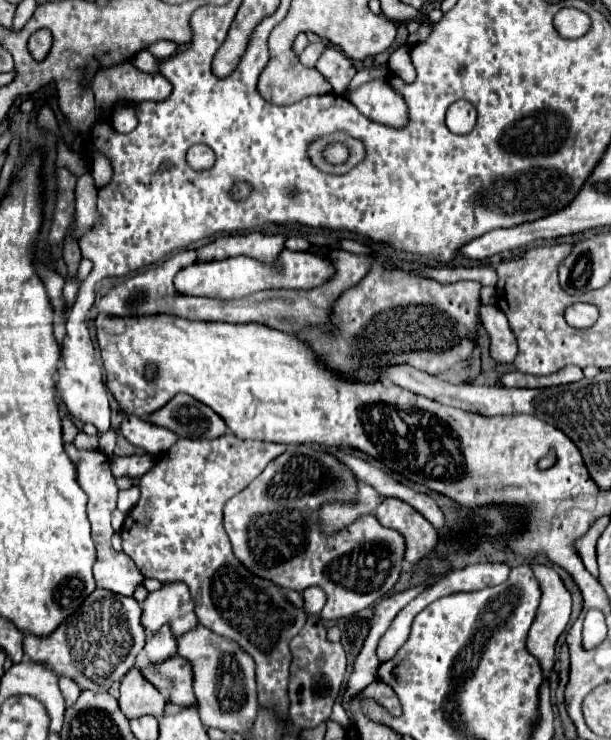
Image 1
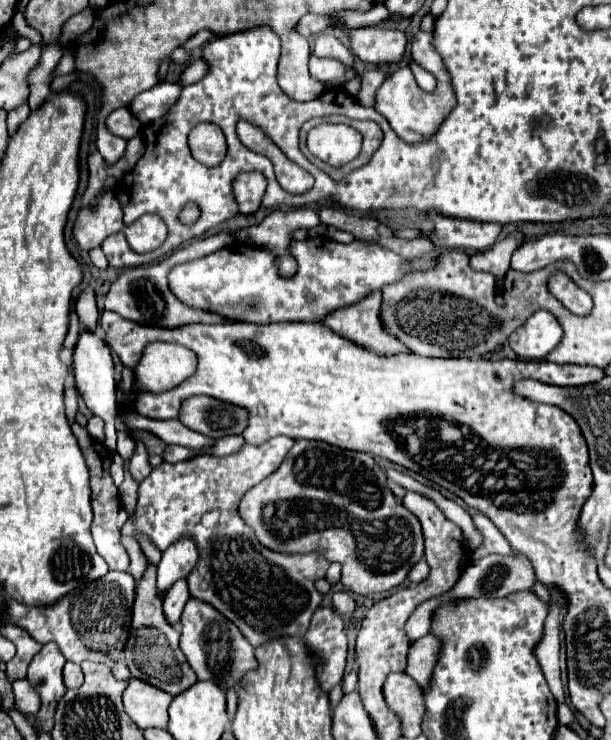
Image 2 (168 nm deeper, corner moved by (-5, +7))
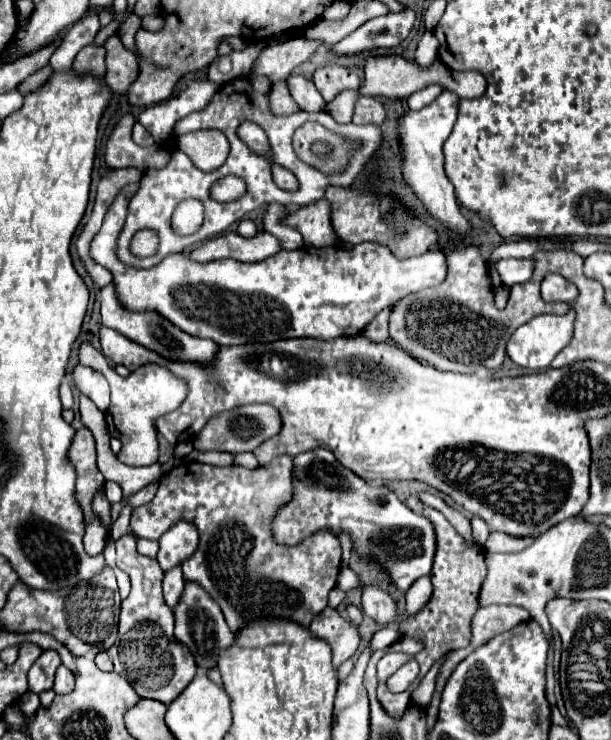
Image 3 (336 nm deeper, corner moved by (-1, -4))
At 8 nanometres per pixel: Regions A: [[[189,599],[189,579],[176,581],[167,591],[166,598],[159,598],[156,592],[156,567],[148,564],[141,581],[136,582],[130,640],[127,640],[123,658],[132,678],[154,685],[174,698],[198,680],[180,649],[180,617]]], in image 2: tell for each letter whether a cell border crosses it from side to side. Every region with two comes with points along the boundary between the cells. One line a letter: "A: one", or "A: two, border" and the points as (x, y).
A: two, border (162, 598), (161, 609), (166, 621), (172, 627), (178, 629)

